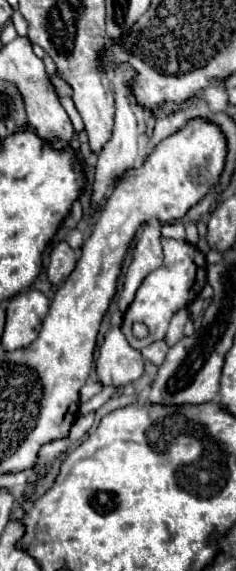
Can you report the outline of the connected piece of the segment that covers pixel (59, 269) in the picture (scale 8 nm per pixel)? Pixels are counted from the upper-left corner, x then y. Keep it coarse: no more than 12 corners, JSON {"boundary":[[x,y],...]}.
{"boundary":[[65,241],[51,251],[49,281],[61,285],[77,263]]}

